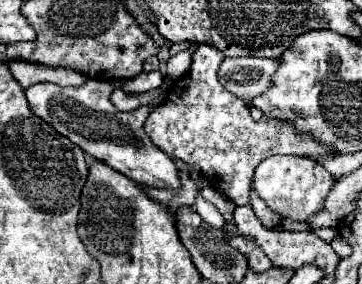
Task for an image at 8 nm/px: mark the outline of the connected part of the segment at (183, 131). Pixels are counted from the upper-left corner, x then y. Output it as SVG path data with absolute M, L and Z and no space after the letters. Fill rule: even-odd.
M201 43L193 53L193 77L191 69L187 75L177 79L167 99L153 111L145 121L145 133L151 141L167 155L181 159L183 163L195 165L211 183L211 187L225 193L235 205L247 205L251 193L251 179L255 167L271 155L301 155L301 157L329 157L335 155L329 145L319 143L311 133L299 131L293 123L283 119L261 117L255 121L249 107L231 95L217 79L217 71L225 55Z

